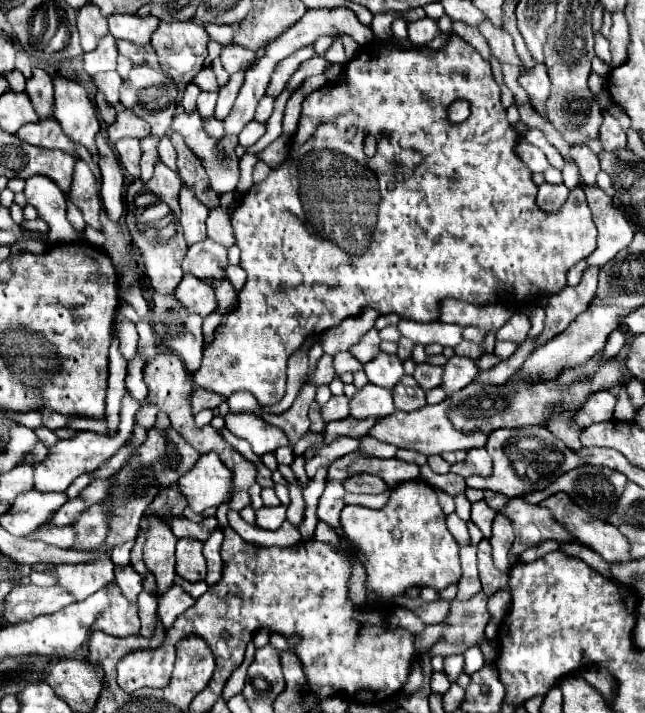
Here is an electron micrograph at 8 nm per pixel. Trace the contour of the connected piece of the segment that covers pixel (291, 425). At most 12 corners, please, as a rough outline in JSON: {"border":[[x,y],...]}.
{"border":[[305,383],[283,416],[263,420],[285,430],[289,446],[309,430],[316,387]]}

